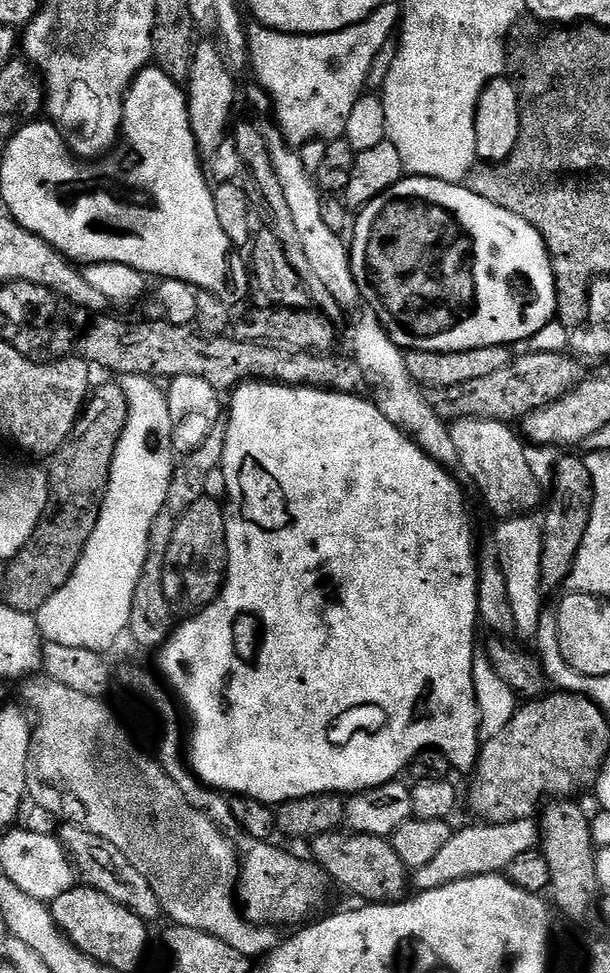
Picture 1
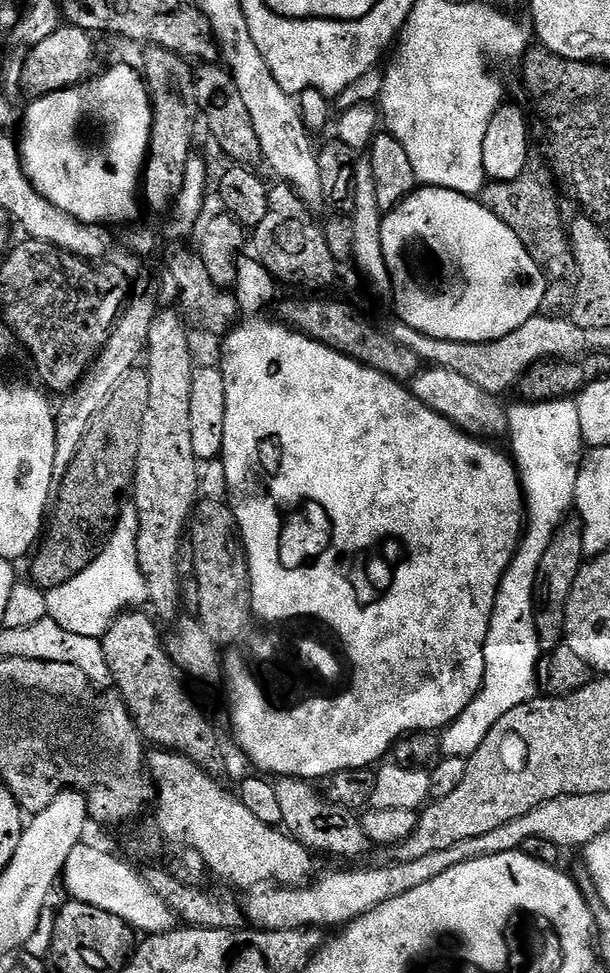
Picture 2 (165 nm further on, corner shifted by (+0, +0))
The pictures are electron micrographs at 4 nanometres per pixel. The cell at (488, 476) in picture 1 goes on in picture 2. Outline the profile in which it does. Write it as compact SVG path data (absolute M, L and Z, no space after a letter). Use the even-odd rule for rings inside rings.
M435 366L425 367L423 370L416 373L410 381L410 391L421 404L425 404L427 408L437 413L439 416L444 416L449 423L455 425L461 432L467 433L469 436L477 438L492 438L488 436L496 436L507 433L508 430L508 414L505 405L500 405L501 402L497 397L490 395L489 392L478 390L472 382L462 378L460 374L454 374L452 370L438 368Z

